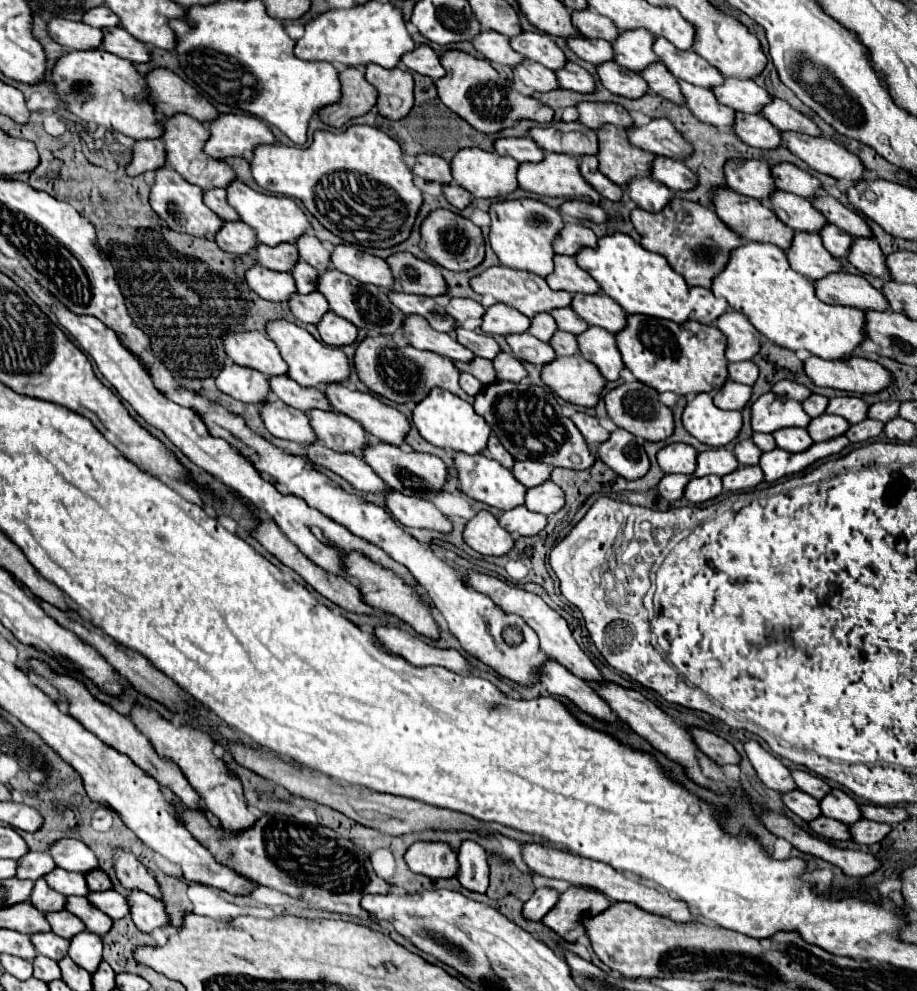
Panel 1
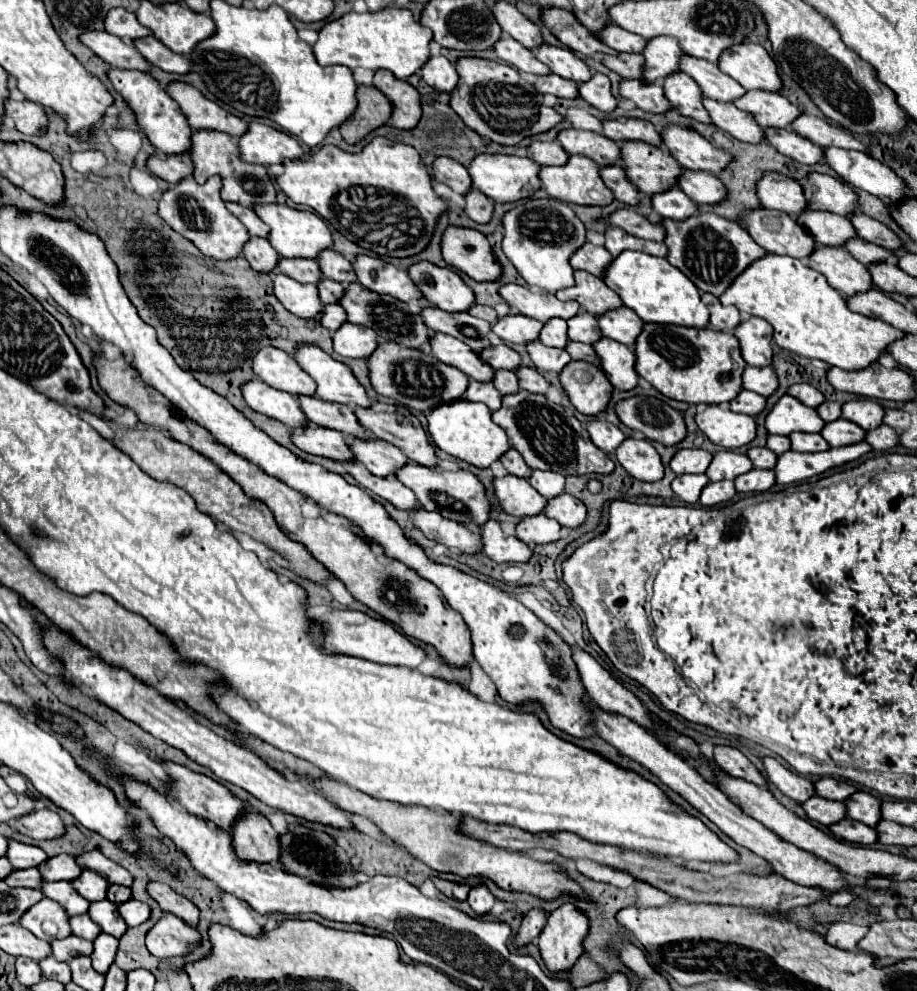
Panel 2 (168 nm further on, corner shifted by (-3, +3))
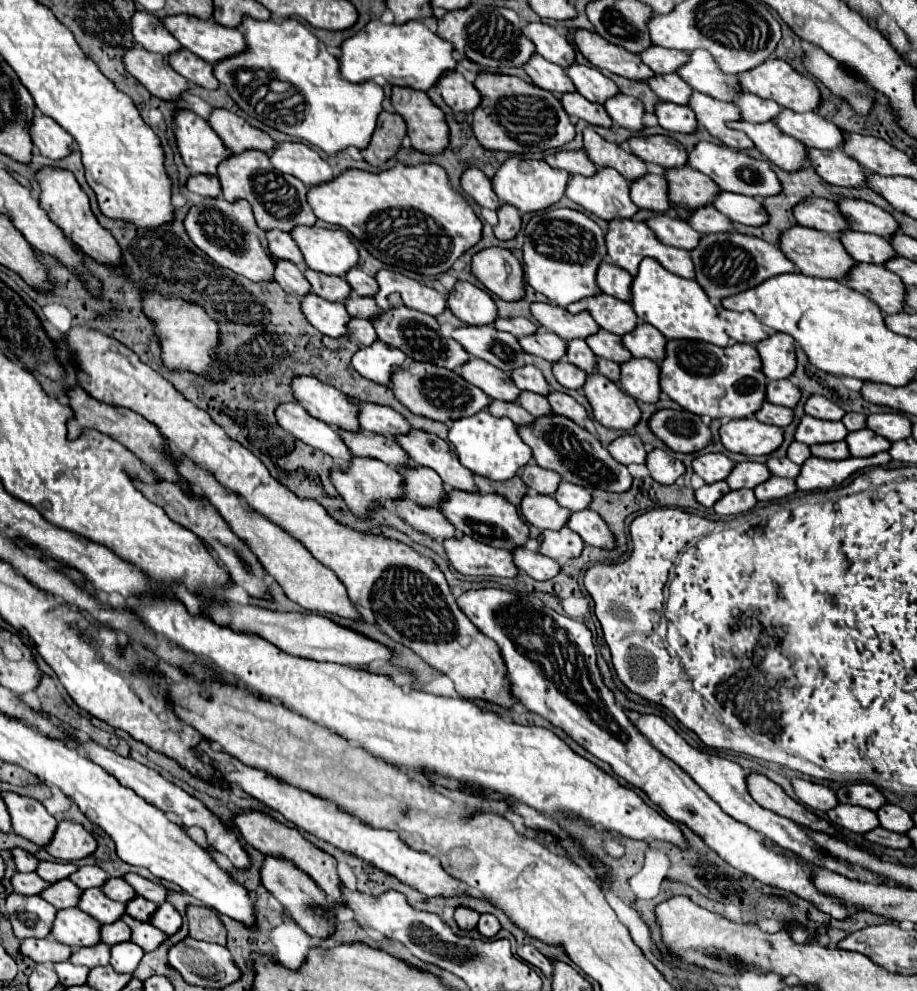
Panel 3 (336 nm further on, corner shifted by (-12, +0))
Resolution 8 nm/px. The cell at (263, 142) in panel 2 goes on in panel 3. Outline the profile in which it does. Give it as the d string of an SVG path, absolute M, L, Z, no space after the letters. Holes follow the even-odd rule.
M276 143L276 149L270 151L268 157L278 171L298 177L306 187L330 181L334 177L330 165L304 143Z

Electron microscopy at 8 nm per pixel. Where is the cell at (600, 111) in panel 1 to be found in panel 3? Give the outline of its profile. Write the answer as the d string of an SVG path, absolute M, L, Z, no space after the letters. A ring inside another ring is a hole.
M650 135L650 137L630 137L628 145L636 157L642 161L656 163L660 167L682 167L688 159L684 147L672 141L668 135Z

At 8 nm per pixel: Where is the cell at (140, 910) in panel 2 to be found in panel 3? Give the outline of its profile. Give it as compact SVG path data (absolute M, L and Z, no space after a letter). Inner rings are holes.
M162 903L162 905L158 905L158 911L154 911L154 915L150 915L148 923L158 927L166 935L172 935L180 929L182 915L170 903Z

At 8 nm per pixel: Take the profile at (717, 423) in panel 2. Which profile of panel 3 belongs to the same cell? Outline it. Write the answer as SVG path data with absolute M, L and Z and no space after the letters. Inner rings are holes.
M754 417L730 419L720 427L722 445L744 455L768 455L782 443L782 429L756 421Z

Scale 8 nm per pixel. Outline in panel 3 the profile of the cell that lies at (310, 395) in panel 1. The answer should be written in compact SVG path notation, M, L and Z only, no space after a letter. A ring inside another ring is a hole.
M338 429L338 435L342 435L342 441L350 447L352 455L382 459L390 467L406 465L410 461L404 449L394 439L382 439L382 435L366 435L366 431L362 429L358 431Z

